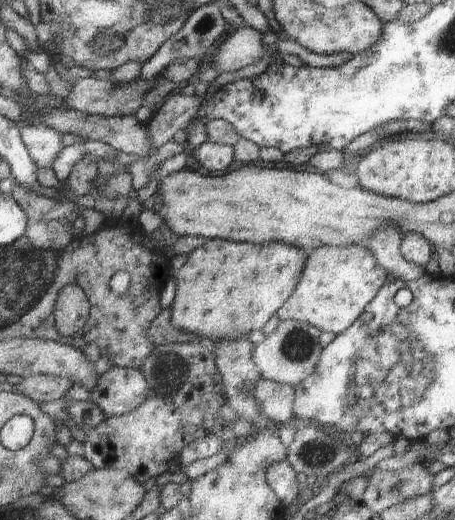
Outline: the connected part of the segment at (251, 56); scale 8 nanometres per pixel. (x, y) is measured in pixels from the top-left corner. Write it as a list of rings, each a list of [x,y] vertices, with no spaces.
[[[250,26],[238,28],[228,35],[213,53],[212,68],[218,73],[239,71],[255,61],[268,67],[271,62],[281,60],[277,47],[263,43],[263,35]]]

